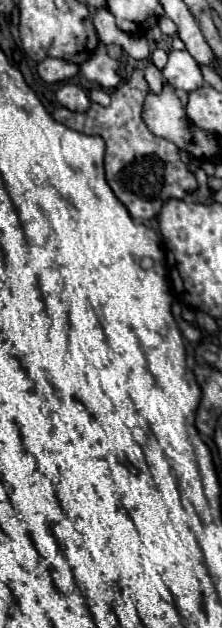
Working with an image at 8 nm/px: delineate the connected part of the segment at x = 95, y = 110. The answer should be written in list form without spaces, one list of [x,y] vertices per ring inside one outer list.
[[[135,69],[131,77],[111,91],[111,105],[91,105],[85,113],[73,113],[65,107],[55,109],[53,119],[67,125],[73,131],[99,135],[105,141],[105,175],[115,197],[127,207],[133,219],[155,219],[167,199],[185,199],[197,189],[195,175],[179,157],[179,147],[171,141],[157,139],[147,131],[141,121],[141,105],[149,87],[141,69]]]

